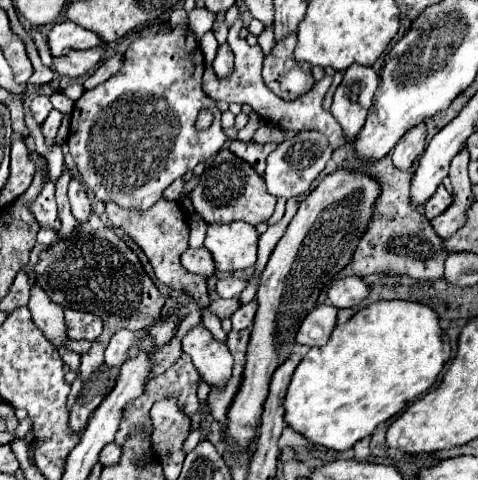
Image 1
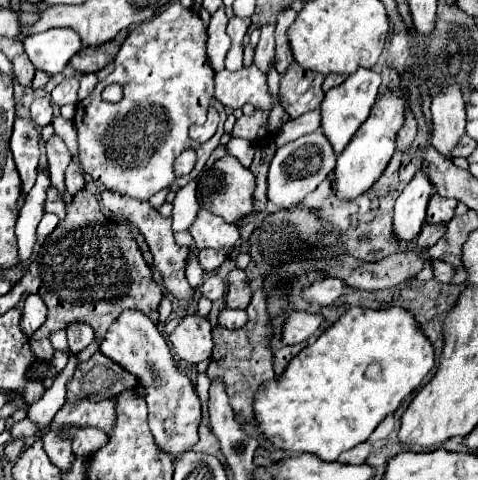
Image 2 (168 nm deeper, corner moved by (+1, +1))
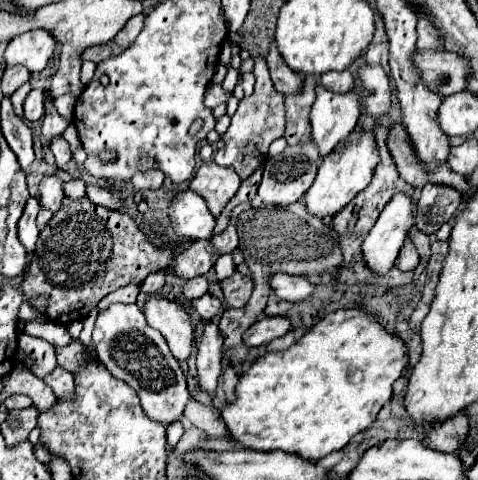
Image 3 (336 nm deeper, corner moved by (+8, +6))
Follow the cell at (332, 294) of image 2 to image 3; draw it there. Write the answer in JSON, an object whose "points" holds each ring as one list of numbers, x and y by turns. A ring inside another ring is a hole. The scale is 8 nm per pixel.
{"points":[[278,272,272,276,270,280,272,284,272,290,274,294,280,298,280,300,286,300,286,302,300,302,300,300,306,300,314,294,316,290,316,284,312,284,306,276,288,276,284,272]]}

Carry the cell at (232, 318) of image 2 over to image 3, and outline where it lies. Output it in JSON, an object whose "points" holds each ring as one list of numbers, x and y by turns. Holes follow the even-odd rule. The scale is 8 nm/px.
{"points":[[204,294,204,296,196,298,192,304,194,304,194,308,198,310,198,314,204,320,212,320,212,318,216,318,224,310,222,302,216,296,212,296,212,294]]}

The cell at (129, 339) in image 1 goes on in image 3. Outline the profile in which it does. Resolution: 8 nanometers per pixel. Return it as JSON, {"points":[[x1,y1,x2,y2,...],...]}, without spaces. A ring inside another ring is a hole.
{"points":[[112,304,106,312,102,312,94,326,92,346,112,376,124,380,136,390,142,402,142,410,150,420,168,426,182,418,184,408,192,398,188,392,186,376,178,360,168,350,164,336,148,326,138,304]]}

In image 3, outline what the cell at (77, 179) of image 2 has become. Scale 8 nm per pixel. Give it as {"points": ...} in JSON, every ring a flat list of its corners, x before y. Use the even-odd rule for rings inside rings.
{"points":[[60,136,60,138,56,138,56,140,50,142,50,148,52,148,52,154,54,154,56,166,58,166,60,170,66,170,66,168,68,168,68,162,72,160,70,144]]}

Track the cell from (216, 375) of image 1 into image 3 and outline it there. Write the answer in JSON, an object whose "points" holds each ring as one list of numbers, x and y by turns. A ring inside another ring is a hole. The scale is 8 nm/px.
{"points":[[158,294,148,296,144,306,146,320,168,342,176,360,186,360,192,350,192,322,182,306]]}

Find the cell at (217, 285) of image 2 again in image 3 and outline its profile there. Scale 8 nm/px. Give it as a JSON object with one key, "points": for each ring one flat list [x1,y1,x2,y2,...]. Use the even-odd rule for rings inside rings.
{"points":[[198,276,198,278,192,278,192,280,186,282,186,286,182,288,182,294,184,294,186,298,194,300,194,298,204,296,204,294,208,292,208,286,210,286,210,284,208,284,206,276]]}

